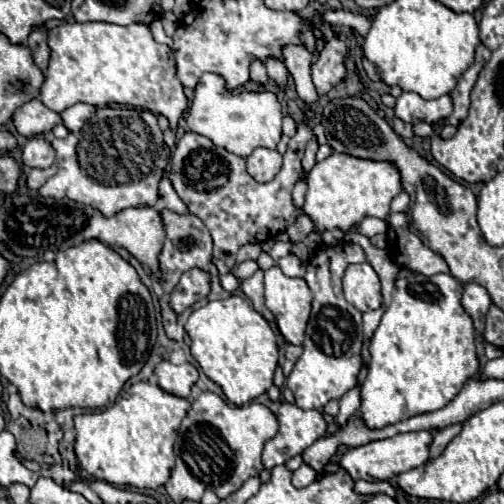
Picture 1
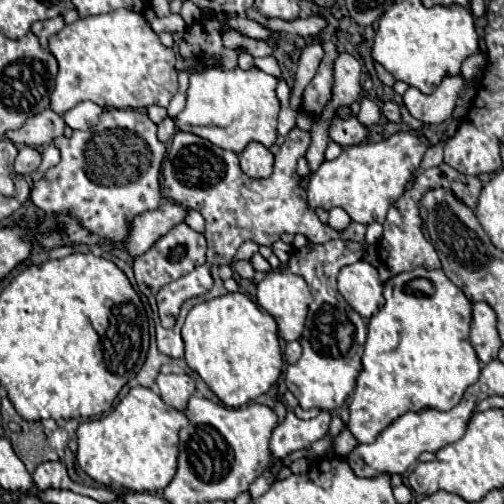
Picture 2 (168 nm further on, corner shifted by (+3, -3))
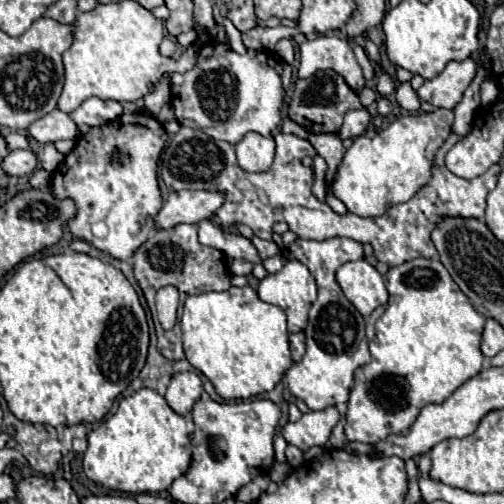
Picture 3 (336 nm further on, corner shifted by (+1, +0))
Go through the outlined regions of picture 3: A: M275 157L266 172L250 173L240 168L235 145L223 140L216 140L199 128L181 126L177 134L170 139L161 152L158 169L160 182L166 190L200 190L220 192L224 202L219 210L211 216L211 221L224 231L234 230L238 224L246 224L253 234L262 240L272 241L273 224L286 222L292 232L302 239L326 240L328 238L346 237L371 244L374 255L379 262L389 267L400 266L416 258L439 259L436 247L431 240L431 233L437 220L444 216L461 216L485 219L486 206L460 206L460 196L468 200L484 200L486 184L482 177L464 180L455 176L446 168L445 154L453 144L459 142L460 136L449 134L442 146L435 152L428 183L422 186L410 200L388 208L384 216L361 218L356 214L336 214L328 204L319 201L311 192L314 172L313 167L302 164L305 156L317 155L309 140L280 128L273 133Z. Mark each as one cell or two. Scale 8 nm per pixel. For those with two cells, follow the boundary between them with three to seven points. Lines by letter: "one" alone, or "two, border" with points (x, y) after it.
A: one

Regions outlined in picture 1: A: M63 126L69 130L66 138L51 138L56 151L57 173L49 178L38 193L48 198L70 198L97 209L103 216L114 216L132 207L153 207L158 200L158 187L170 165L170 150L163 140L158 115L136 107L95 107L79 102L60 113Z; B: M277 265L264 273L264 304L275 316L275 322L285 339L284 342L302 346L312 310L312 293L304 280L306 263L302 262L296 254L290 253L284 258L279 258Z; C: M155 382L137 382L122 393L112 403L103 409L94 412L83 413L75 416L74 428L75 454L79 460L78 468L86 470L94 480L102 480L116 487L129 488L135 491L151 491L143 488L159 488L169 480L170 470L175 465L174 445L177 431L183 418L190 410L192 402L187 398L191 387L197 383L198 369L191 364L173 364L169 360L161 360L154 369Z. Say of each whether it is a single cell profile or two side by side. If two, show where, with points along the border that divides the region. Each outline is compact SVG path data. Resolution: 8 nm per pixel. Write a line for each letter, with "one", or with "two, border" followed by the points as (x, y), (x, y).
A: two, border (96, 107), (95, 112), (80, 129), (69, 132)
B: two, border (278, 264), (278, 267), (286, 275), (303, 278)
C: two, border (155, 382), (162, 389), (186, 398)

